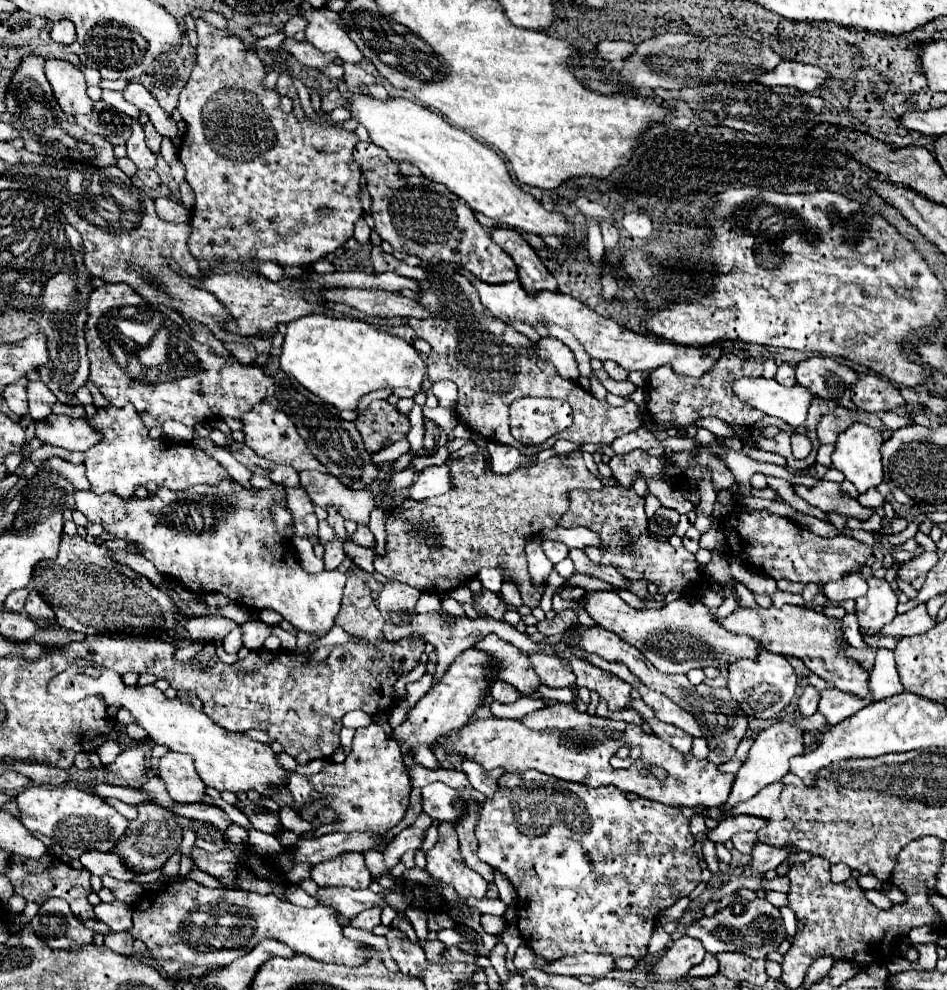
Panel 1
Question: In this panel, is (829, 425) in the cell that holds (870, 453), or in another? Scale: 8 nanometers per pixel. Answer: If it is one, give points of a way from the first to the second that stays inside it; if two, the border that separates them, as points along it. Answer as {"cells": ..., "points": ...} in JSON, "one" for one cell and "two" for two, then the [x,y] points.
{"cells":"two","points":[[835,444],[838,436],[843,431],[848,430],[850,426],[858,422],[867,424],[872,428],[877,428],[886,434]]}

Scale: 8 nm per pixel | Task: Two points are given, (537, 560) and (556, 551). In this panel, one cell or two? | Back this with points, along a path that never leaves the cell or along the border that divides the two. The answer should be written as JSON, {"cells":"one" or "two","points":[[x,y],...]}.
{"cells":"two","points":[[541,544],[542,548],[544,549],[544,552],[546,553],[546,556],[548,556],[548,558],[555,565]]}

